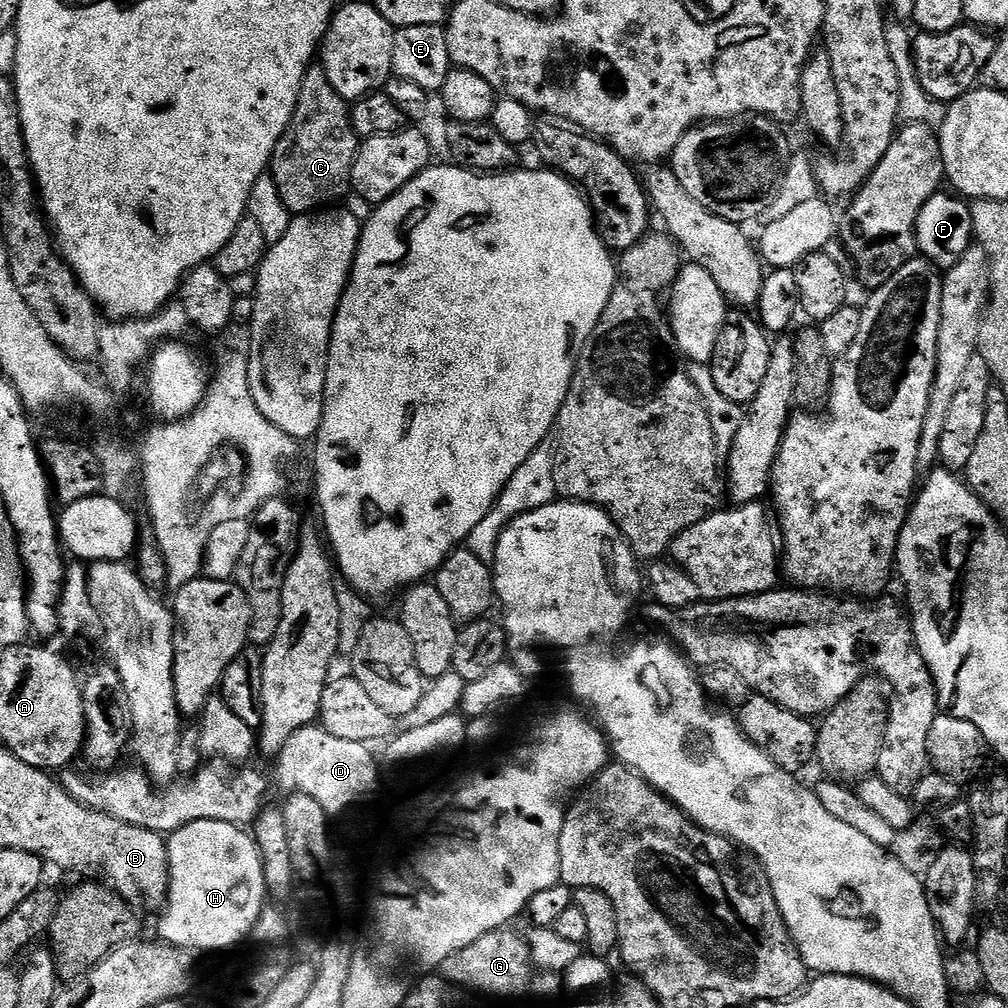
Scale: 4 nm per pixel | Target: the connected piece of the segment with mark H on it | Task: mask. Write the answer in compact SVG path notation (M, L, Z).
M199 820L182 826L178 831L167 837L168 842L168 902L163 909L164 917L160 920L159 939L165 944L172 944L175 948L191 948L197 954L204 952L220 952L223 948L232 948L240 944L248 935L253 935L254 929L259 925L260 912L266 907L266 889L264 886L264 863L260 857L260 851L256 845L255 835L245 830L239 824L222 822L221 820Z

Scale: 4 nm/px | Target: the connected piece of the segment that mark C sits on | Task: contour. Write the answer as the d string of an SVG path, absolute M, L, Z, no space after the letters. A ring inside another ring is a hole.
M323 67L309 68L300 87L298 102L290 126L284 132L278 146L274 146L270 165L272 181L278 186L278 194L282 194L282 202L287 206L289 212L293 214L318 212L335 205L332 203L342 199L344 195L349 195L357 147L358 137L352 128L349 105L340 97L338 90L334 90L334 86L330 86Z

